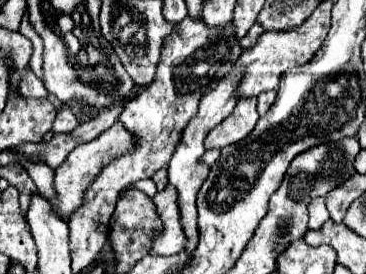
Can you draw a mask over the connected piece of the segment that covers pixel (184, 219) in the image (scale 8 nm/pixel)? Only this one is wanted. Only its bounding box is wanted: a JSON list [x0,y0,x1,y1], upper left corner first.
[169,69,243,251]

